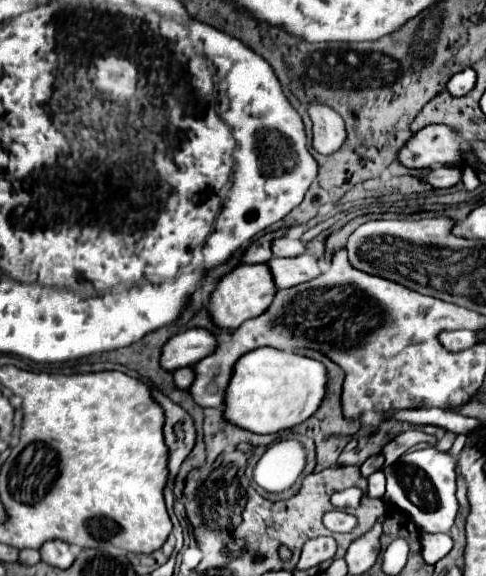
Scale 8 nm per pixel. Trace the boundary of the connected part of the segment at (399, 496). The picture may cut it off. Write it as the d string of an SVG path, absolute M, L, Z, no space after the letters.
M458 434L450 451L442 453L434 447L404 453L394 465L384 469L386 475L386 495L384 501L396 505L398 509L412 515L414 523L424 533L448 533L454 525L454 517L458 511L456 501L456 463L462 451L466 435Z

